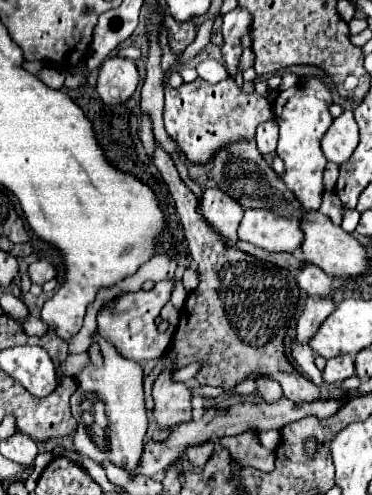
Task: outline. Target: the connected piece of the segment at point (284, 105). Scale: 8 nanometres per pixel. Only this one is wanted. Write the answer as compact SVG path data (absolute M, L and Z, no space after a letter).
M308 77L296 87L280 91L272 105L274 105L274 119L280 125L276 155L284 161L284 173L280 175L280 179L300 201L302 209L320 209L324 193L322 173L328 163L320 149L320 141L326 129L332 125L332 115L328 111L332 105L332 93L322 79Z

